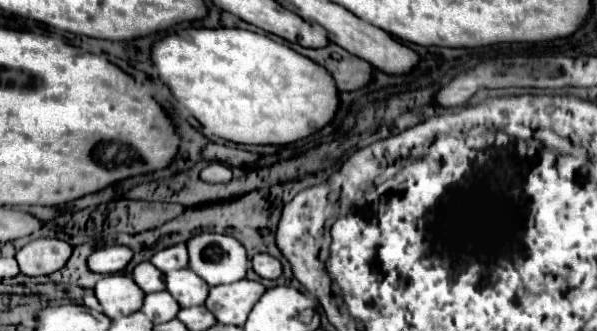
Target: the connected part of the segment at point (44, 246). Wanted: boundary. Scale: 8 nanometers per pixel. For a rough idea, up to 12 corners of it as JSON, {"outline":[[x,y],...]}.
{"outline":[[39,238],[17,252],[25,276],[45,276],[65,266],[71,246]]}

